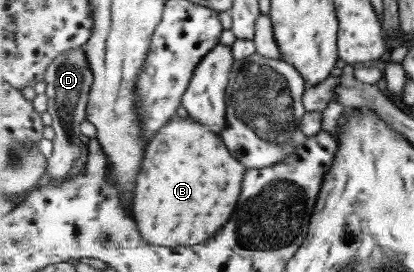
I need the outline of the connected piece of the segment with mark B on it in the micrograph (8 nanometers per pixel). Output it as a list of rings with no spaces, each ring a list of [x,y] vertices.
[[[177,115],[148,144],[133,214],[147,243],[170,248],[204,244],[236,214],[249,168],[211,130],[190,115]]]

